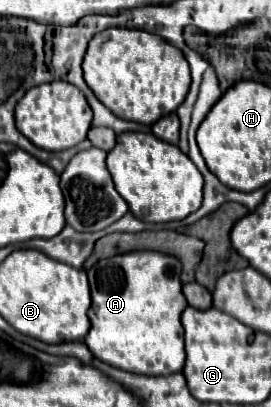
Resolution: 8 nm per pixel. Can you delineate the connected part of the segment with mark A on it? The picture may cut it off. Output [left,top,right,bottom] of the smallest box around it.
[84,251,188,375]

